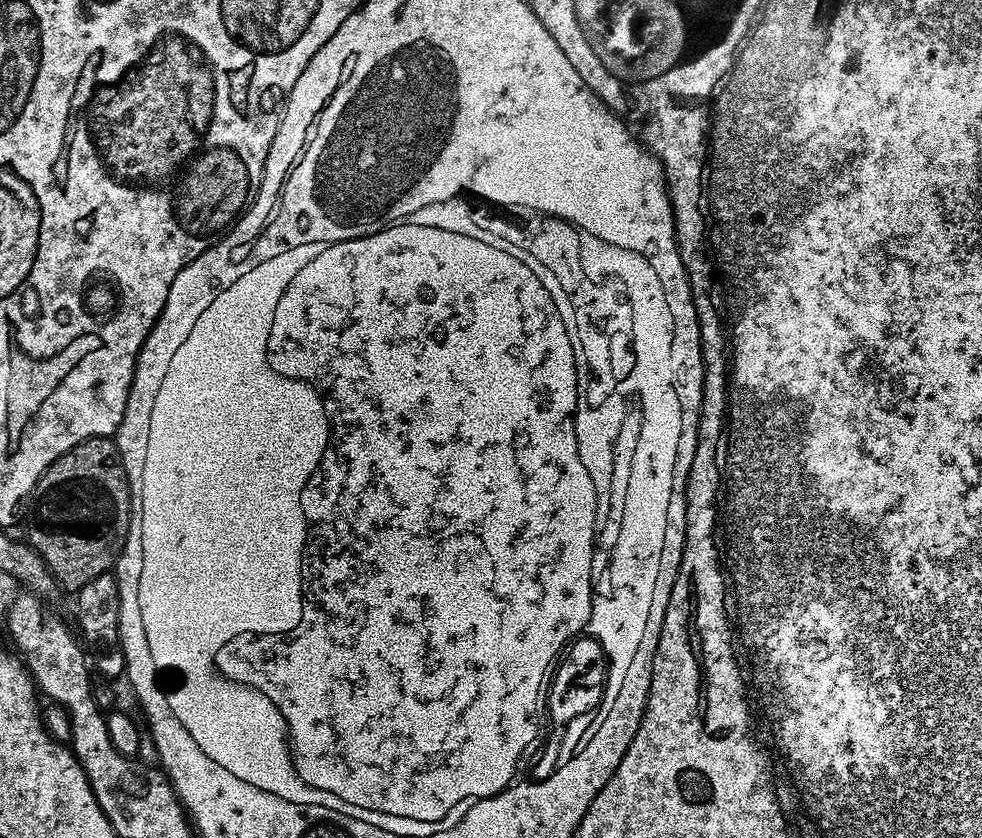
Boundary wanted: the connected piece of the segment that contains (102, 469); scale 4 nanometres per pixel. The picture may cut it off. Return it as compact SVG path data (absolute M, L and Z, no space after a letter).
M92 436L83 444L76 444L66 454L62 454L52 463L42 474L42 478L37 482L34 492L34 501L36 505L28 512L28 536L27 543L31 544L34 551L46 562L46 566L54 574L57 584L61 589L75 594L79 588L86 586L90 578L98 578L98 574L103 572L112 572L117 560L120 559L120 553L124 550L124 544L128 541L128 528L132 525L132 514L134 511L134 497L128 482L128 471L124 468L124 463L120 457L120 448L116 445L115 439L106 436Z

